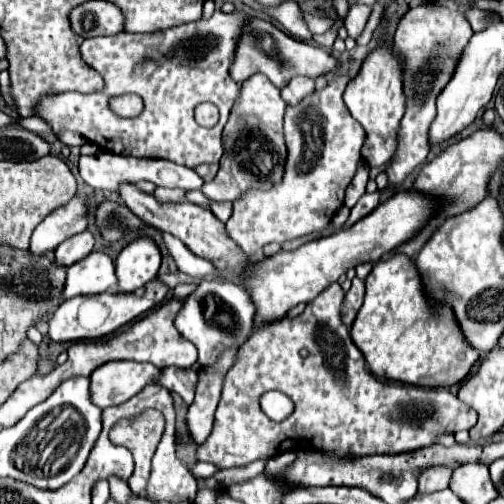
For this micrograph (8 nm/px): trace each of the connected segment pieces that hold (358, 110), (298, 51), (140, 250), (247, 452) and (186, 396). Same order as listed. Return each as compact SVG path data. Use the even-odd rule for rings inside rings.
M381 38L379 48L375 48L367 60L363 62L357 78L347 84L343 94L345 106L349 108L351 116L363 126L365 130L365 144L361 148L361 158L371 166L379 168L393 158L397 146L397 128L405 112L405 94L403 94L403 76L401 76L401 60L395 56L391 44Z
M251 20L247 24L247 28L243 30L243 36L239 40L239 48L235 52L235 62L231 66L231 78L241 84L247 78L251 78L253 74L265 74L277 88L287 86L287 82L293 76L309 76L309 78L317 78L321 74L331 74L339 70L339 60L333 58L327 50L323 50L321 46L313 46L307 42L299 42L293 36L281 32L279 28L275 28L271 22L265 20Z
M149 236L135 238L119 252L115 260L119 292L141 290L147 282L151 282L157 276L159 266L161 266L161 252L157 244Z
M335 282L327 290L323 290L315 300L307 304L303 314L297 318L281 318L271 324L257 326L251 338L239 348L233 366L227 370L223 378L221 400L215 412L213 432L203 446L197 450L197 458L211 462L219 468L233 468L249 464L257 458L275 456L287 450L335 450L339 454L393 454L417 450L433 444L433 438L441 432L455 434L459 430L469 430L477 422L475 410L467 404L459 402L457 396L447 392L445 388L419 388L397 382L379 380L369 372L365 358L349 336L349 330L341 324L341 304L345 292ZM307 348L309 356L301 358L299 350ZM269 390L283 390L293 404L295 410L283 422L273 422L259 408L259 394Z
M167 366L165 370L161 370L163 378L159 380L167 390L177 392L185 404L193 402L193 394L195 394L195 386L199 380L198 373L191 368L175 368L175 366Z

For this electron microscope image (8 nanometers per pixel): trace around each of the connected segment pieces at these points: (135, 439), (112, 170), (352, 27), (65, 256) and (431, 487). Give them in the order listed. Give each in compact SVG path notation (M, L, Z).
M147 410L147 414L139 414L139 418L125 418L117 422L109 438L113 444L125 446L133 454L134 470L129 478L129 488L135 496L147 498L147 482L151 472L153 452L163 434L163 414L157 410Z
M97 150L95 154L81 156L79 158L79 174L91 188L109 190L109 192L117 192L119 186L137 184L139 180L149 180L155 186L183 188L183 190L201 190L201 186L203 186L203 178L199 178L199 174L195 174L195 170L191 170L187 166L179 166L179 164L167 162L167 160L125 158L125 156L119 156L119 154L111 154L107 150Z
M355 4L349 8L349 14L345 18L345 28L349 32L349 38L357 40L361 36L369 14L371 14L371 6L365 6L365 4Z
M89 230L71 236L67 242L61 242L59 248L55 250L55 264L71 266L81 258L85 258L93 250L93 246L95 246L95 236Z
M433 466L431 470L425 470L423 474L419 474L419 490L417 492L419 494L439 492L449 486L449 480L451 480L451 470Z

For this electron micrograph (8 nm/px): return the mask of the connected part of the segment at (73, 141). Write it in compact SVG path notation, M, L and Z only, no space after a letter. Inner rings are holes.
M65 132L65 134L61 134L59 140L61 140L65 146L69 146L69 148L79 148L79 146L83 146L83 144L87 142L83 136L73 134L73 132Z

